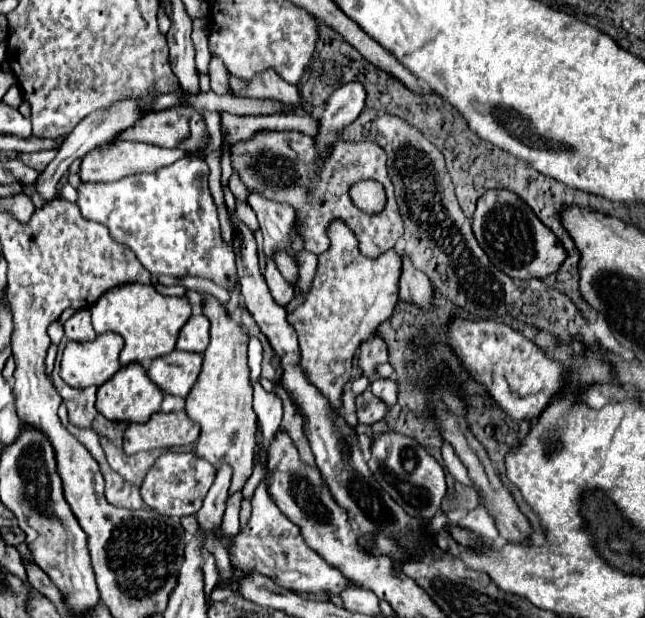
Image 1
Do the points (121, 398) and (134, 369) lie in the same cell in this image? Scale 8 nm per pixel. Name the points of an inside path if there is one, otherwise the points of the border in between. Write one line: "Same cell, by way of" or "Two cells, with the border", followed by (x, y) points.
Same cell, by way of (123, 380)

